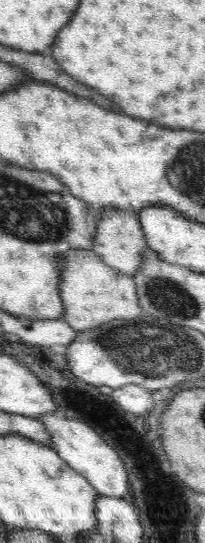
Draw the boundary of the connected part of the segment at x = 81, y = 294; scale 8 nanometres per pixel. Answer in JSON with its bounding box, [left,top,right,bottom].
[59,249,144,332]

